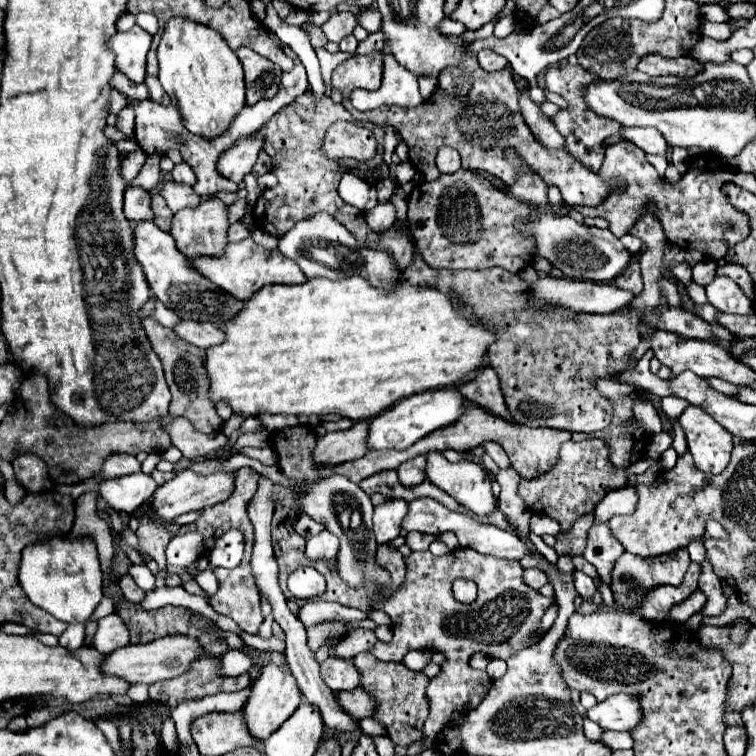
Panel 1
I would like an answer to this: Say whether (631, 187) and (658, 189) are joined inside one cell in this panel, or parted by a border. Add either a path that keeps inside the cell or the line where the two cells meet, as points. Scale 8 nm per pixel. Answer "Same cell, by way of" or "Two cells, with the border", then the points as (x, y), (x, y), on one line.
Same cell, by way of (646, 189)

